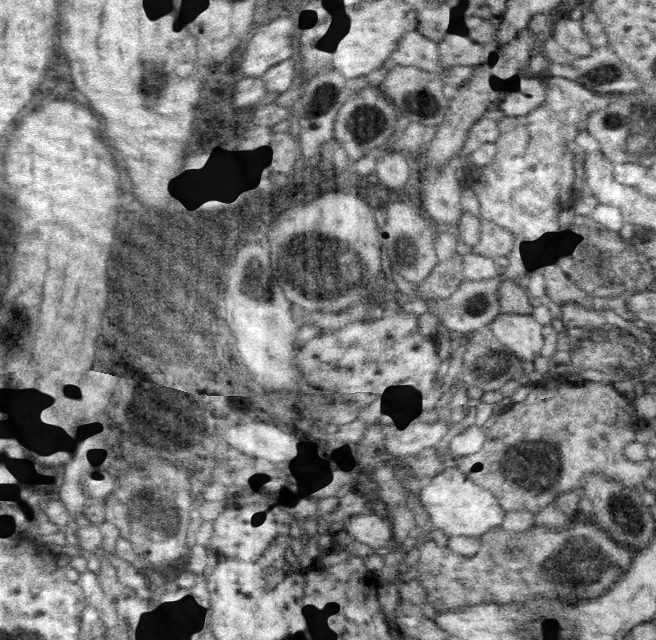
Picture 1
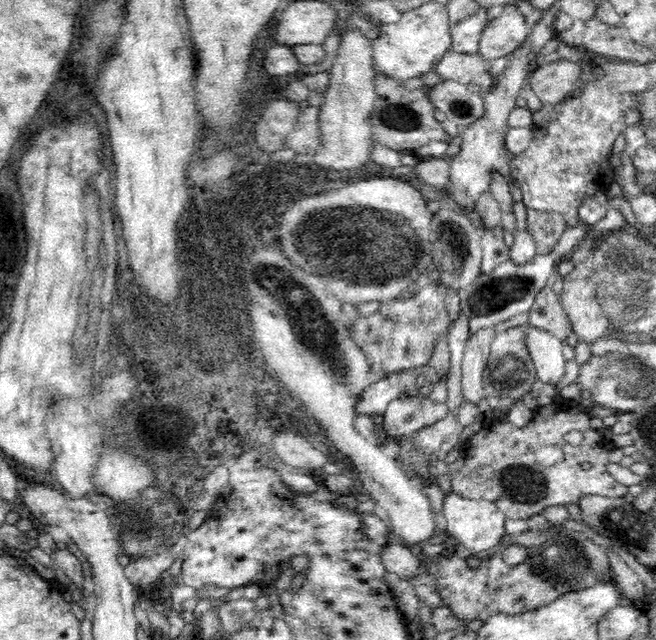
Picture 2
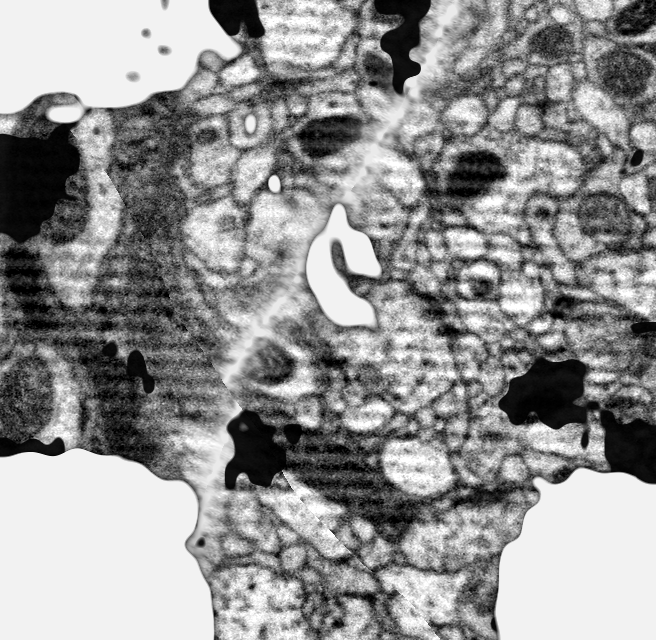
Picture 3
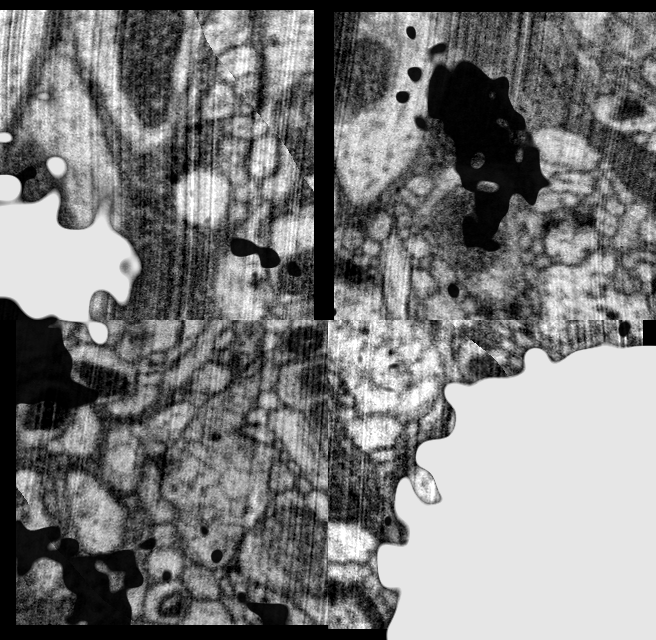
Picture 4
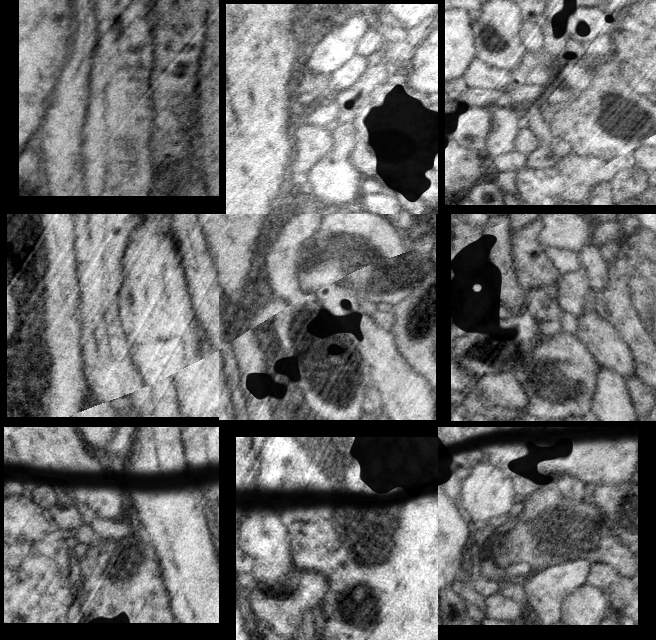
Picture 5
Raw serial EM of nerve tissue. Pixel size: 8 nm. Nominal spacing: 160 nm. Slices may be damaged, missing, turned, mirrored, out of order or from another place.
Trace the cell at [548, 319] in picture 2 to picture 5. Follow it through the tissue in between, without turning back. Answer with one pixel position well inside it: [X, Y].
[610, 349]

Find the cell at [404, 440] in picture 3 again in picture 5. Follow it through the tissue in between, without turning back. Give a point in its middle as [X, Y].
[486, 493]

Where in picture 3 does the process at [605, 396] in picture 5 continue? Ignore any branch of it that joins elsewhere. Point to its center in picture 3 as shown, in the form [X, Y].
[520, 298]

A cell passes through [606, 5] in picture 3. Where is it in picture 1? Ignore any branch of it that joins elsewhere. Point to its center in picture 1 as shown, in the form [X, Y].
[570, 34]

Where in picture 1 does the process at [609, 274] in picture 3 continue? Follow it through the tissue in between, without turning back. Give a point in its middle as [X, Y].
[652, 307]

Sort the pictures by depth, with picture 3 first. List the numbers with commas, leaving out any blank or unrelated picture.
3, 4, 1, 2, 5

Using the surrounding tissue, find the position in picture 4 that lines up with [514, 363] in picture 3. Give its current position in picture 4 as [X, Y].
[499, 352]

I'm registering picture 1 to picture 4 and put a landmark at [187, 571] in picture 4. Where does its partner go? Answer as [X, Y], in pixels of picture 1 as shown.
[488, 277]

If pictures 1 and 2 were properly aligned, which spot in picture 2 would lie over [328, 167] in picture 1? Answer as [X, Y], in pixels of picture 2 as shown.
[351, 150]

